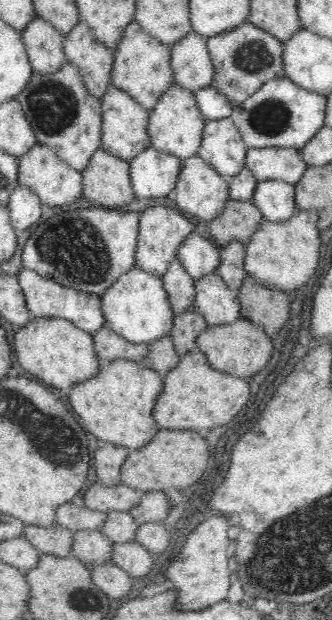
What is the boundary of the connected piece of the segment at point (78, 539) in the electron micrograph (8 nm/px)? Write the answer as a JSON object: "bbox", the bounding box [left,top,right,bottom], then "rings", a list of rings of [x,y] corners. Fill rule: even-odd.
{"bbox":[70,530,112,564],"rings":[[[77,530],[73,534],[70,552],[84,564],[106,564],[112,562],[112,543],[101,530]]]}

